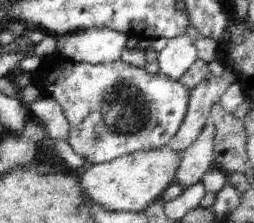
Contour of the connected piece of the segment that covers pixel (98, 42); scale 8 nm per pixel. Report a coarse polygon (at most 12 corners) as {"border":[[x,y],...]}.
{"border":[[110,28],[58,35],[78,63],[121,60],[129,36]]}

